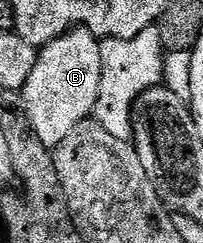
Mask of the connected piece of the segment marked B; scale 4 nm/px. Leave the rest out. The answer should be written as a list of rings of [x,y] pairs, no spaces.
[[[74,28],[68,34],[51,40],[46,46],[40,47],[35,68],[31,68],[31,76],[27,76],[25,89],[20,91],[22,102],[25,103],[25,111],[31,120],[33,131],[43,144],[50,148],[56,148],[71,136],[71,132],[80,122],[86,121],[92,115],[99,88],[101,87],[102,54],[101,43],[91,31],[84,28]]]

